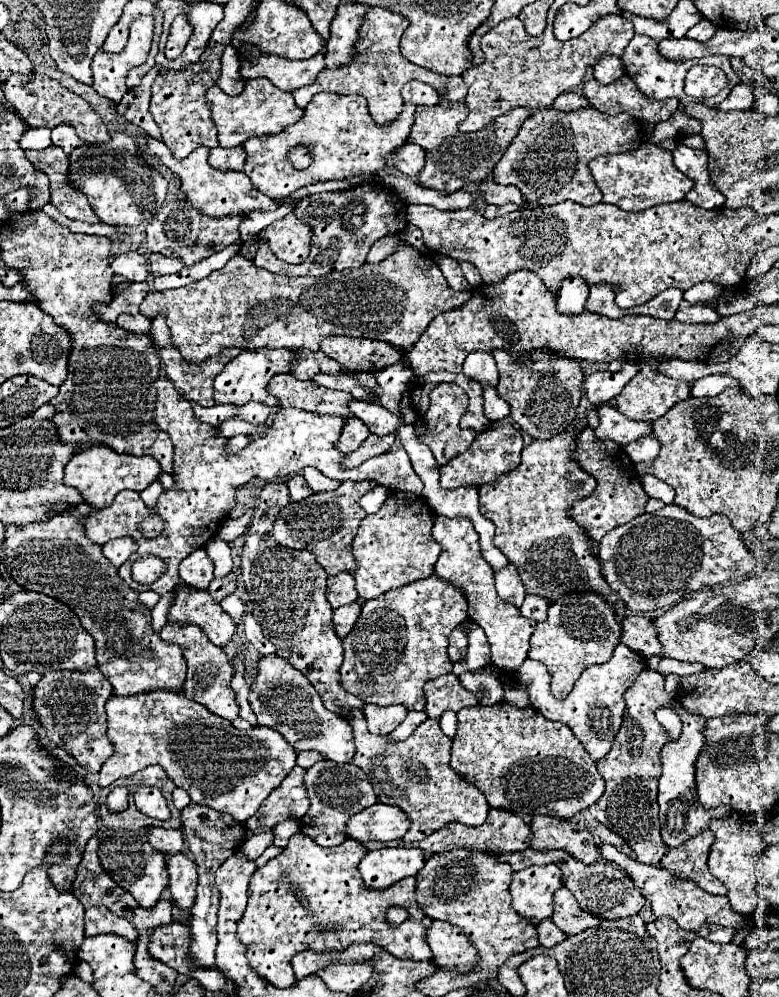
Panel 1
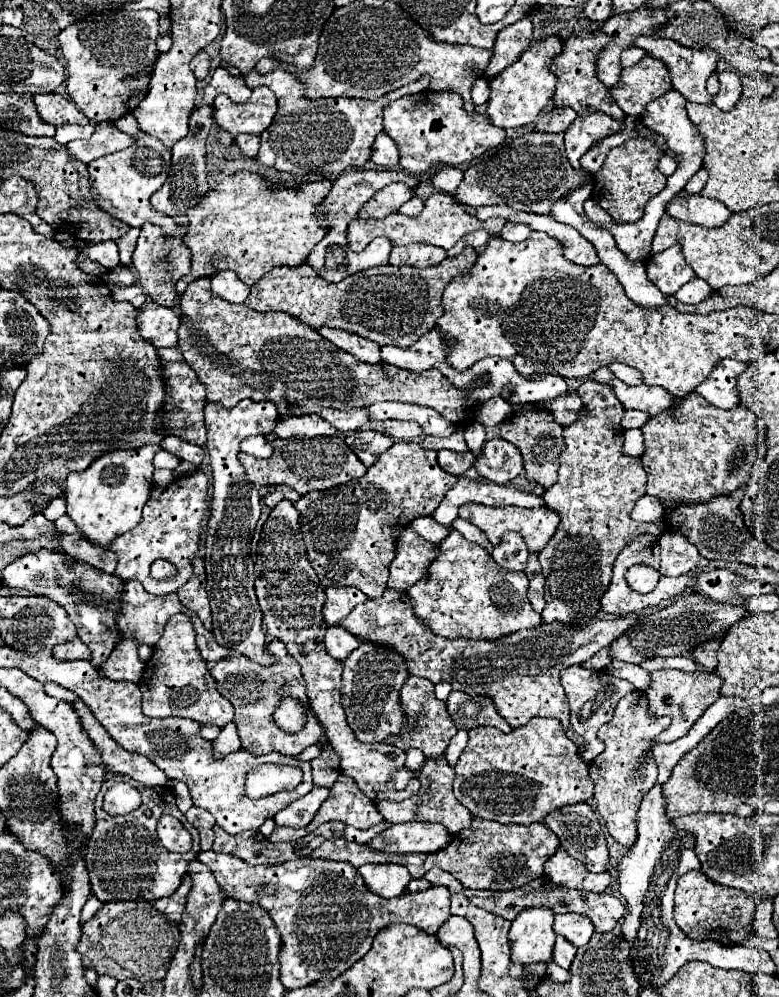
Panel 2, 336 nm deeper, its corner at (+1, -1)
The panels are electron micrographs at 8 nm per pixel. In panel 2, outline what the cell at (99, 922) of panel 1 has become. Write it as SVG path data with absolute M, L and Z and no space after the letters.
M114 901L104 903L98 913L82 925L80 945L76 945L76 951L82 955L82 965L86 969L94 969L98 975L110 975L120 979L138 979L138 981L162 981L168 965L172 961L172 955L178 947L180 931L174 921L170 921L166 915L154 909L152 903L146 901Z

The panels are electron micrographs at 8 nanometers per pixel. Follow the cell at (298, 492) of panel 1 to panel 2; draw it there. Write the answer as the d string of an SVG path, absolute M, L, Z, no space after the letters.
M272 485L272 487L268 487L268 493L264 495L264 505L266 507L274 507L278 501L282 501L282 499L288 499L288 501L298 501L300 499L300 493L296 493L292 487L286 487L286 485Z

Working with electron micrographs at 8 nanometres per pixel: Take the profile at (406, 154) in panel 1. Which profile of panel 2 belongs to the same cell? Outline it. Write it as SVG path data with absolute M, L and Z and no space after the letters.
M384 131L376 137L376 141L372 145L370 161L374 161L376 165L380 165L384 169L398 167L398 149L396 149L394 141Z

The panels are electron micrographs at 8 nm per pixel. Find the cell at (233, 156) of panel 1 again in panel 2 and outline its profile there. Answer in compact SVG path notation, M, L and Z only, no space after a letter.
M244 133L244 135L236 137L236 143L238 143L238 149L242 149L242 153L246 153L248 157L256 157L258 145L260 145L260 137Z

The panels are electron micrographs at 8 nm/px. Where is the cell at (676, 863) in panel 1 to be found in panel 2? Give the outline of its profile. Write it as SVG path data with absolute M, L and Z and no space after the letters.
M690 871L678 879L674 903L676 925L694 941L716 941L720 945L734 947L744 945L744 941L754 935L752 897L748 897L748 893L740 893L738 889L716 885L702 871Z

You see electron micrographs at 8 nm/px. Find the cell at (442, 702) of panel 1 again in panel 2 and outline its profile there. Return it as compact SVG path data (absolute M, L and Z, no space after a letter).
M408 677L408 681L402 685L400 689L400 705L404 709L406 721L404 721L404 729L400 731L400 741L396 741L394 745L400 747L402 751L408 751L412 747L420 749L426 759L436 759L436 757L444 757L448 741L456 735L456 727L446 711L446 703L436 699L434 695L434 685L428 679L422 677Z

